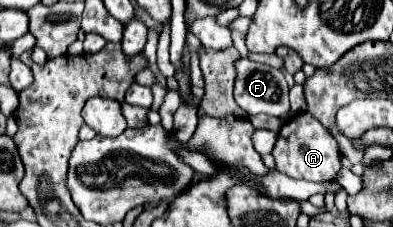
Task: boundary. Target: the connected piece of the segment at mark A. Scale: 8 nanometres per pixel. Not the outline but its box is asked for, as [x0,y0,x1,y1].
[272,112,340,182]

